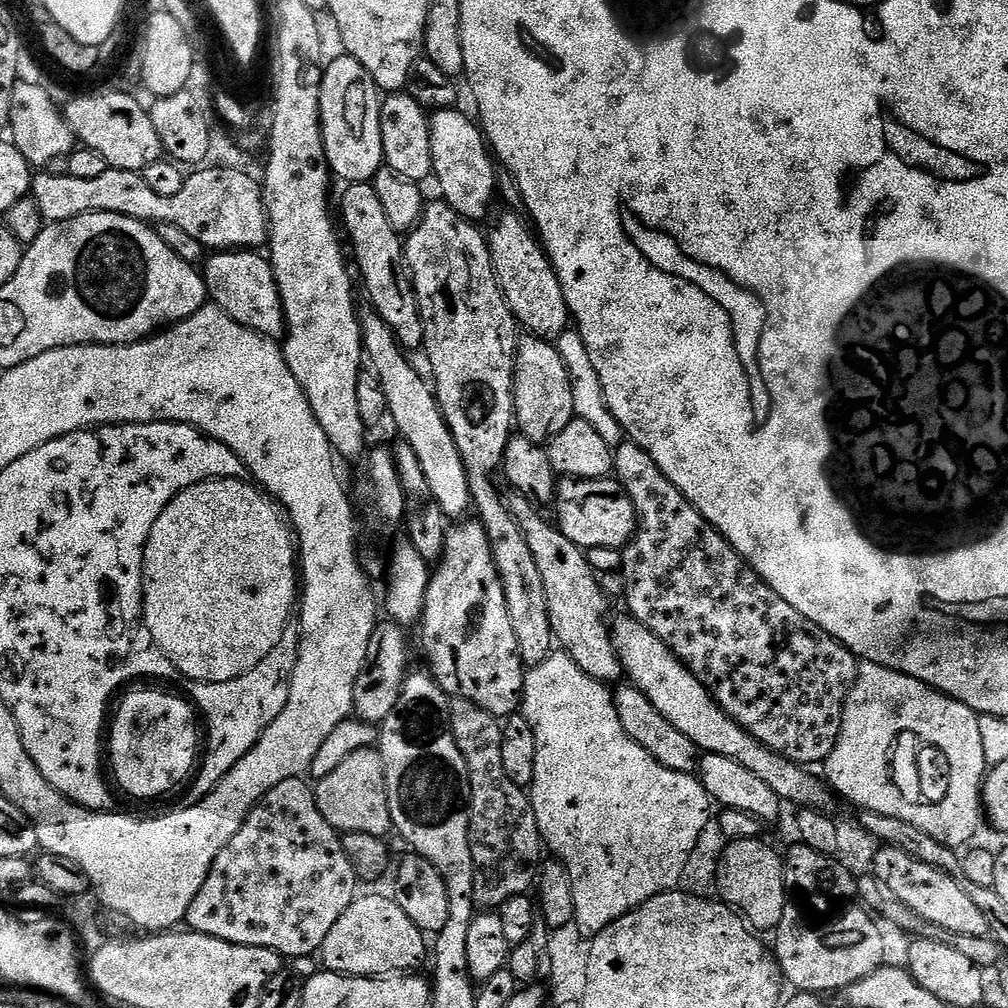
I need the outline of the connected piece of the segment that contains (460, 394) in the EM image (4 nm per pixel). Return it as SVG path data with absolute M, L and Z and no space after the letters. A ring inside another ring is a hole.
M436 198L433 204L432 201L425 203L419 222L407 233L404 259L408 261L408 272L412 276L420 317L424 323L423 351L428 352L428 364L436 375L436 398L456 439L458 454L462 454L475 515L490 538L496 568L500 571L500 581L504 584L504 593L508 598L520 657L525 666L533 668L552 656L556 644L556 632L552 628L552 614L548 606L548 587L542 580L542 574L538 574L538 562L534 562L534 554L530 554L522 526L518 526L512 517L505 493L500 493L496 485L496 476L498 480L498 473L504 467L508 442L514 435L516 407L512 401L512 375L516 369L518 325L496 281L492 251L488 249L485 233L480 233L476 228L479 227L473 221L458 214L458 210L450 207L444 199Z

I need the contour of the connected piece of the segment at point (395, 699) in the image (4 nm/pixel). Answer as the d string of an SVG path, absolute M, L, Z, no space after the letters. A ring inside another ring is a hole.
M395 622L381 623L370 638L368 661L360 672L358 682L354 686L354 702L352 711L359 719L374 725L381 725L391 714L400 700L400 691L410 675L408 668L408 636L403 627Z

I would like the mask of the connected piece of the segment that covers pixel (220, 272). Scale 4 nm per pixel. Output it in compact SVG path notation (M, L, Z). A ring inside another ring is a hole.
M220 250L209 255L202 264L204 284L215 307L234 318L234 322L245 324L259 336L280 342L286 335L284 303L274 278L271 259L260 255L264 254L256 250Z

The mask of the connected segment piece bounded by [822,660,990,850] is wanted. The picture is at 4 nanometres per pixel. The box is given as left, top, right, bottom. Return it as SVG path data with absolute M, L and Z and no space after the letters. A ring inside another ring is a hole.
M865 660L859 665L856 681L846 698L838 742L832 753L822 762L823 779L839 799L841 796L842 799L849 800L856 810L886 814L886 818L910 822L918 826L918 830L926 830L930 838L951 848L963 849L975 841L972 839L980 832L980 819L983 821L986 816L982 807L982 793L990 766L986 762L986 753L982 750L981 732L978 731L979 721L980 716L974 710L970 710L970 706L942 695L937 688L931 688L918 678L910 678L898 670L890 670L886 666ZM903 732L919 736L925 745L933 744L936 748L948 748L949 754L952 755L948 760L949 766L952 767L952 781L948 784L948 793L937 804L906 802L906 798L902 798L902 793L898 791L898 786L894 786L892 748Z

